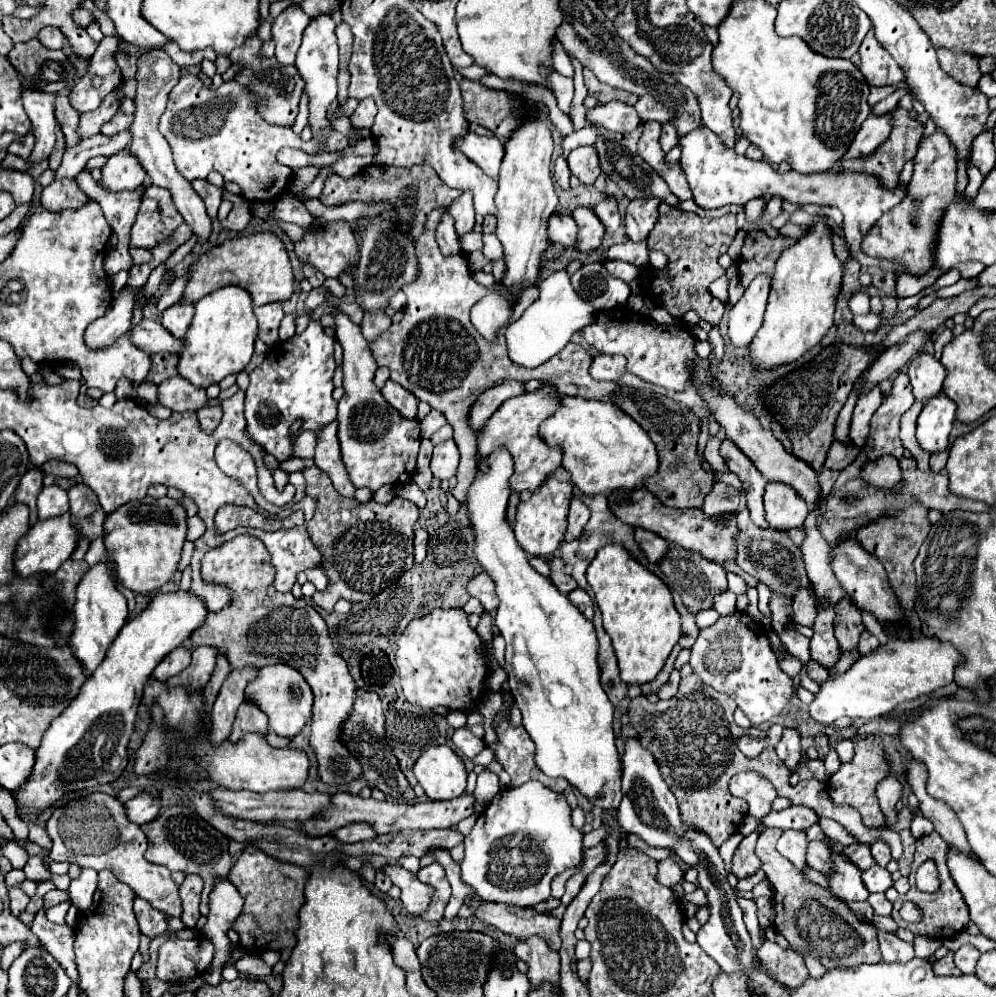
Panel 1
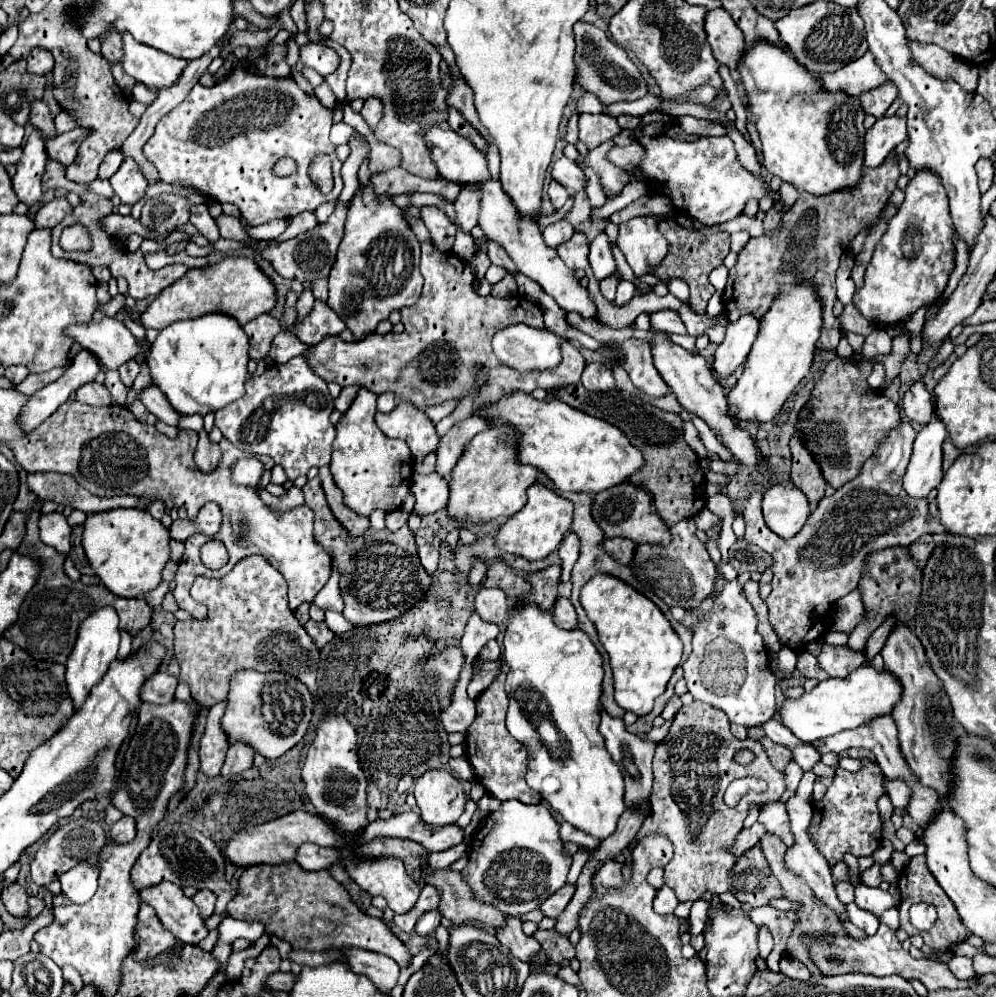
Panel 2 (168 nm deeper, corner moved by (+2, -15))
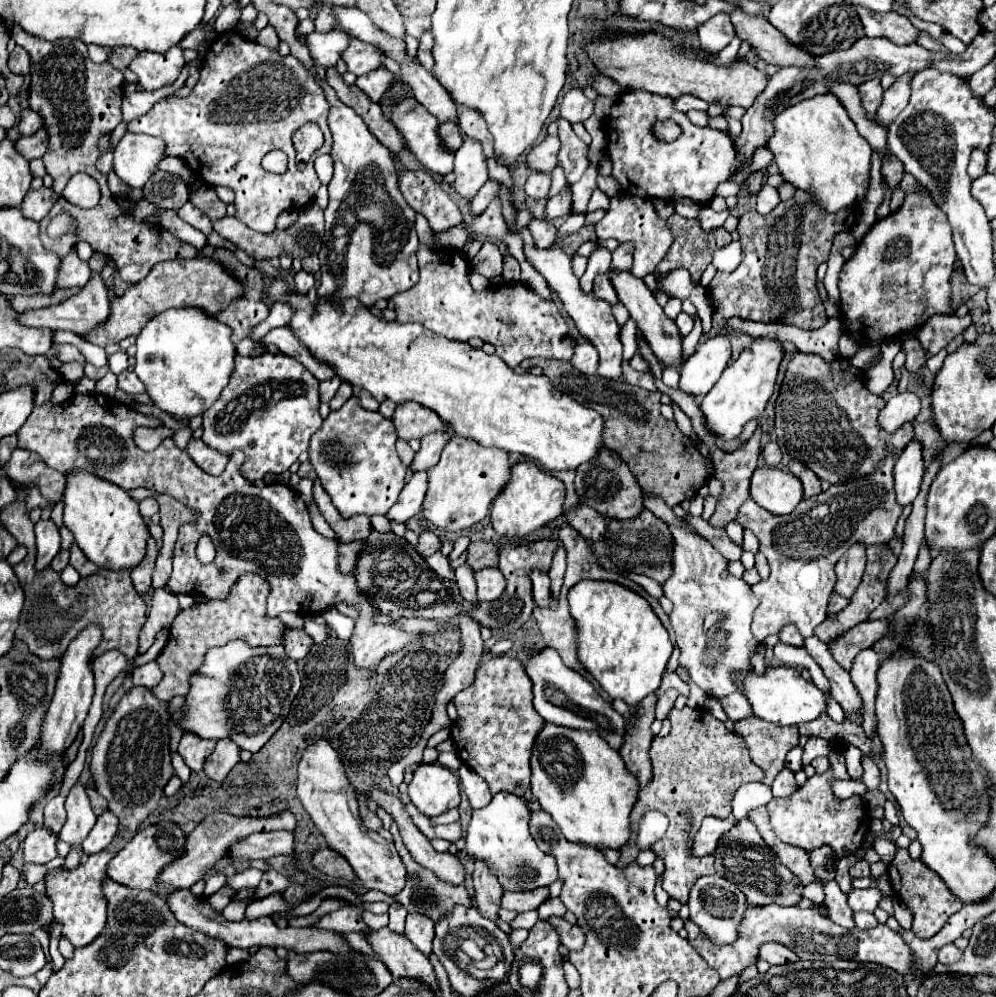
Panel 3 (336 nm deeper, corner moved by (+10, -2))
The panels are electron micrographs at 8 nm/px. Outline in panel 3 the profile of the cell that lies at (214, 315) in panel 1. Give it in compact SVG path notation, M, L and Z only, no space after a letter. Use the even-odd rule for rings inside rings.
M167 309L143 327L143 331L137 335L137 363L135 373L145 383L149 397L153 403L171 415L177 417L195 417L207 411L215 399L219 399L223 387L229 383L233 373L233 359L235 359L235 345L231 343L231 327L225 323L219 323L215 315L207 315L199 309Z

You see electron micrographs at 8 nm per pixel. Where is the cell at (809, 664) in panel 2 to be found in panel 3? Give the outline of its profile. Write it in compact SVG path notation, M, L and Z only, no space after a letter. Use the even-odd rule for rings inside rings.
M793 625L783 627L783 629L781 629L781 633L779 633L779 639L781 639L783 643L787 643L787 645L803 647L803 637L801 637L801 633L799 633Z

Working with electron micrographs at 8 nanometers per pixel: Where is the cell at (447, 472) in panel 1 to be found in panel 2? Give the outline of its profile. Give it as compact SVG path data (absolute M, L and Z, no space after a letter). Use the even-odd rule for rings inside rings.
M413 474L411 492L417 498L413 512L421 516L433 514L437 510L443 510L443 504L447 504L447 478L439 478L435 474Z

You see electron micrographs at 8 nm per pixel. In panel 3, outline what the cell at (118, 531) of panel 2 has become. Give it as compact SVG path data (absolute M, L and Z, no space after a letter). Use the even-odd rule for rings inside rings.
M73 471L67 475L67 489L63 495L65 525L75 535L75 543L87 555L89 561L103 569L123 571L135 569L145 555L149 527L139 513L139 503L129 497L127 491L107 483L87 471Z

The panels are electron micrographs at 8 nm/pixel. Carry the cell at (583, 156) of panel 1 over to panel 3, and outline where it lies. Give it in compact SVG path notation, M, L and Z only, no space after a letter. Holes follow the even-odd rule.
M545 137L543 143L539 143L529 155L527 155L527 165L535 171L551 173L559 165L559 139L557 137Z

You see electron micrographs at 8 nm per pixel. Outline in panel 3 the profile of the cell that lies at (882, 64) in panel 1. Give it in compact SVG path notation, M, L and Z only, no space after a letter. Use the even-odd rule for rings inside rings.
M871 79L867 83L861 83L859 85L859 95L861 95L861 103L865 107L865 111L869 115L873 115L881 103L881 97L883 97L883 89L881 89L881 83L879 79Z

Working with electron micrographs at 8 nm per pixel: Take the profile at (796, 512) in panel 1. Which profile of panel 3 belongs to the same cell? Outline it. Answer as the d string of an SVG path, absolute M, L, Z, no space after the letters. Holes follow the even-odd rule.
M759 467L751 477L751 497L773 515L789 515L803 499L801 481L777 467Z

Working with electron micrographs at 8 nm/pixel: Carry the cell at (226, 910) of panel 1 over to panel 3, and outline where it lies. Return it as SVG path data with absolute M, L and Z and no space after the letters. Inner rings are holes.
M273 893L269 897L253 901L245 911L245 919L259 919L263 915L273 915L273 913L283 915L287 911L289 911L289 905L283 901L283 897L279 893Z

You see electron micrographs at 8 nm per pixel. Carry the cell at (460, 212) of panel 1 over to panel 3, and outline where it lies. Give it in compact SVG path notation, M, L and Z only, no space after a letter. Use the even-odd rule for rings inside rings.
M465 137L461 149L455 153L455 191L471 201L487 181L487 163L481 143Z

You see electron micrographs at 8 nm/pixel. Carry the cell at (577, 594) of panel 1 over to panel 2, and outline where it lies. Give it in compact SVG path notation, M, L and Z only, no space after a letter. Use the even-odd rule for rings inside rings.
M557 598L555 604L553 604L553 622L559 624L559 628L565 628L565 630L573 630L575 628L575 608L573 604L569 602L569 598Z

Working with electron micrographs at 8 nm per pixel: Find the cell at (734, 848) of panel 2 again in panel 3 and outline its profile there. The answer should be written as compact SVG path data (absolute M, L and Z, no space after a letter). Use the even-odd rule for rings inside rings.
M705 817L703 825L699 829L699 833L695 835L695 843L693 843L693 855L695 857L703 857L703 855L711 855L719 843L719 837L725 835L727 831L731 831L731 827L735 827L735 819L727 817L727 819L719 819L719 817Z

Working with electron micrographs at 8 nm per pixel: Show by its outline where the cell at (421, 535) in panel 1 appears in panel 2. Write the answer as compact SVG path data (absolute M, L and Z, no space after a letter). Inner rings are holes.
M429 544L421 546L421 548L419 548L419 558L421 558L421 564L423 564L423 568L425 568L429 574L433 574L433 572L437 570L439 552L437 552L433 546L429 546Z

